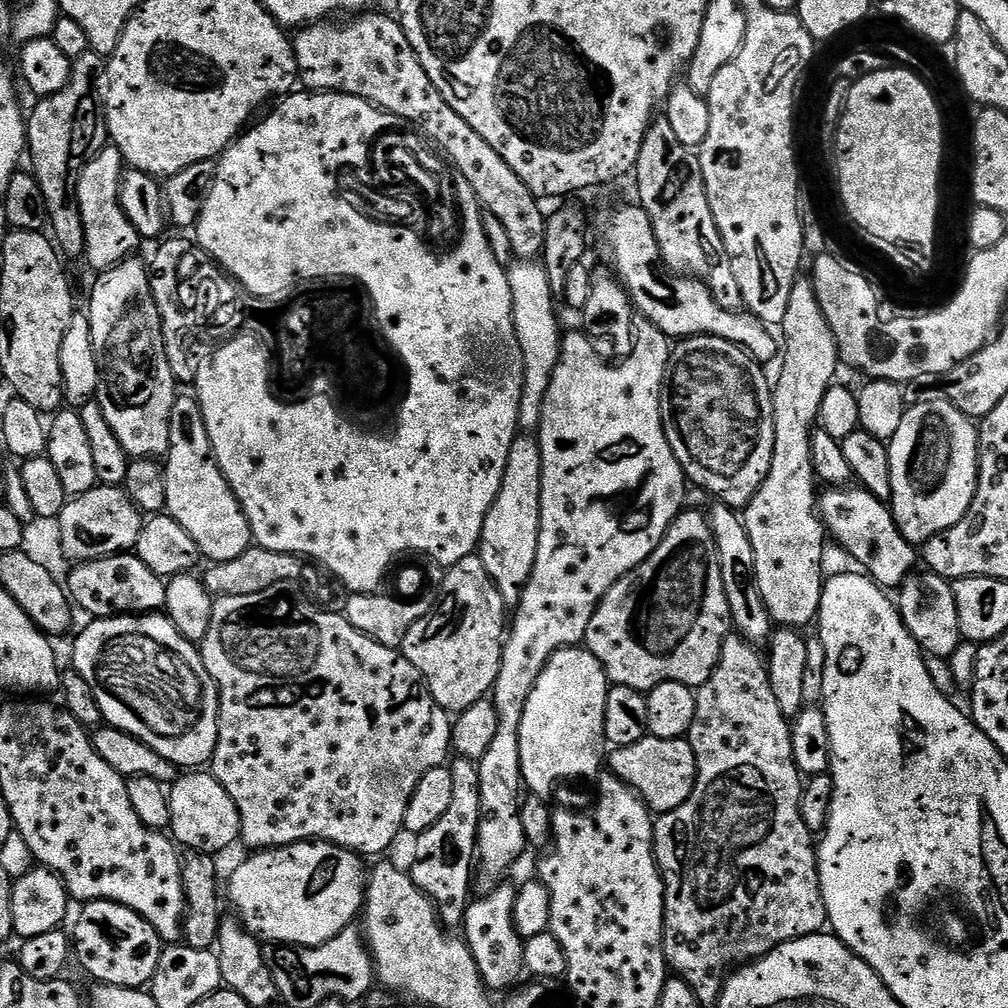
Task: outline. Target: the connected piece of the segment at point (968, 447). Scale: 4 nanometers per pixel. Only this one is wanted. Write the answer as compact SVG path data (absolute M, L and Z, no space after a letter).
M951 399L924 400L905 411L898 434L887 441L890 454L892 516L914 546L953 528L974 502L980 459L980 434L973 417L962 414Z

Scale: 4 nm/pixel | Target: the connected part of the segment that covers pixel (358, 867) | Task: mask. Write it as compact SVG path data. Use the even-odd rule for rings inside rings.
M301 842L284 848L260 850L244 860L226 880L226 900L232 903L235 915L253 936L264 942L286 944L297 948L317 948L361 915L366 891L365 861L355 852L327 842Z

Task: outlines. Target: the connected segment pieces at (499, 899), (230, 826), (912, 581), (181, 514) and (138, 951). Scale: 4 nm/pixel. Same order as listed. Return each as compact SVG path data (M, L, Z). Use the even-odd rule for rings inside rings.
M493 887L492 892L485 894L481 900L473 899L468 905L462 925L463 939L468 941L470 954L474 954L474 962L478 966L478 974L485 988L493 993L515 989L521 983L520 976L524 971L524 941L516 932L514 918L514 902L517 889Z
M192 770L181 775L171 785L168 801L172 819L170 832L177 845L185 844L183 847L193 852L217 854L216 852L224 852L232 843L240 840L238 806L234 806L234 798L226 794L211 771Z
M920 571L909 576L898 589L900 616L910 630L910 634L918 642L921 652L929 657L950 658L956 653L956 647L962 642L958 606L952 593L952 584L940 576L935 576L933 572Z
M177 395L170 414L170 446L164 464L166 512L172 516L198 546L205 561L221 564L238 558L253 547L252 527L232 493L232 487L220 472L212 454L212 443L195 395Z
M90 900L83 905L74 932L74 960L101 984L123 988L144 988L151 985L158 970L162 941L160 936L134 910L112 900Z

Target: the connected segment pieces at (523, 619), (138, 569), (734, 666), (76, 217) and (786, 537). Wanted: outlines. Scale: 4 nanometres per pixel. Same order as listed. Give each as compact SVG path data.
M637 319L634 324L634 339L632 352L623 357L619 362L609 362L605 357L599 356L594 350L591 340L583 331L563 333L560 342L560 357L558 366L554 366L554 374L550 378L550 386L546 390L546 398L542 402L540 411L540 427L538 439L542 450L542 510L540 511L540 533L538 534L538 554L534 558L534 570L532 577L526 582L524 593L520 596L519 604L515 605L516 617L510 620L510 635L504 642L504 653L500 659L500 673L496 679L496 685L492 687L490 699L497 710L498 730L494 733L494 742L490 742L490 750L482 754L478 762L478 786L480 787L480 821L478 822L478 834L476 835L476 854L478 857L478 878L489 885L497 885L498 880L506 875L512 868L512 863L526 851L526 843L520 817L522 795L522 777L520 774L520 727L522 726L522 714L526 702L530 698L530 690L538 682L538 674L548 665L548 659L563 648L575 648L583 641L586 634L586 626L590 626L590 618L594 618L600 599L604 597L614 585L616 585L630 570L634 570L662 542L662 538L668 533L668 527L676 521L684 504L684 484L686 477L678 458L674 458L674 450L670 450L670 442L666 438L666 430L662 422L662 410L660 409L660 391L664 385L664 375L668 359L672 353L670 338L658 326L654 326L649 320Z
M121 554L118 556L103 556L97 560L85 560L83 562L77 563L76 568L72 573L69 574L68 580L66 579L66 591L75 607L80 608L84 612L89 612L89 617L92 618L107 618L117 614L156 614L164 608L164 603L166 602L166 584L161 576L154 574L154 570L150 570L150 566L146 566L146 562L142 562L139 556L135 554Z
M729 634L722 642L716 669L712 671L707 682L695 689L694 722L686 737L696 755L696 785L690 798L686 798L686 802L682 802L678 810L663 813L654 824L656 864L660 867L660 877L664 880L664 963L679 979L688 983L690 990L694 992L694 998L698 998L702 1006L714 1006L718 1002L720 991L724 989L724 981L733 970L770 954L770 950L786 942L823 933L828 924L816 869L817 845L814 843L813 832L808 829L800 813L802 777L792 757L790 720L782 714L782 710L778 710L774 690L770 690L765 657L761 653L759 656L756 652L759 652L757 645L744 640L738 634Z
M89 50L82 54L72 62L68 85L58 90L58 94L37 99L36 107L26 116L26 152L29 157L32 155L30 168L38 186L42 186L42 198L46 198L51 239L65 257L84 255L86 234L76 197L76 183L80 171L110 140L101 97L92 89L92 83L103 77L105 67L105 57L97 52Z
M797 279L795 285L790 290L790 303L786 306L786 318L778 326L779 331L784 331L784 340L782 336L782 353L785 361L782 365L782 372L774 379L774 387L772 388L772 405L774 406L774 458L770 462L770 474L766 474L766 478L762 482L762 486L758 490L758 494L754 494L754 498L749 502L747 508L743 509L742 519L744 521L744 529L748 531L750 538L750 546L754 546L754 562L756 563L756 585L760 591L762 602L766 606L766 610L771 614L773 621L777 625L786 628L803 629L803 624L808 624L817 619L820 610L820 599L822 598L822 590L826 579L826 571L824 572L824 540L826 541L826 529L818 515L818 479L815 474L814 466L811 464L811 436L814 425L820 418L820 407L822 406L822 398L826 394L826 390L837 379L836 371L842 368L840 359L840 351L838 350L838 342L834 338L834 334L830 330L830 322L826 322L826 314L822 314L822 306L818 306L818 298L816 291L812 285L811 279Z

